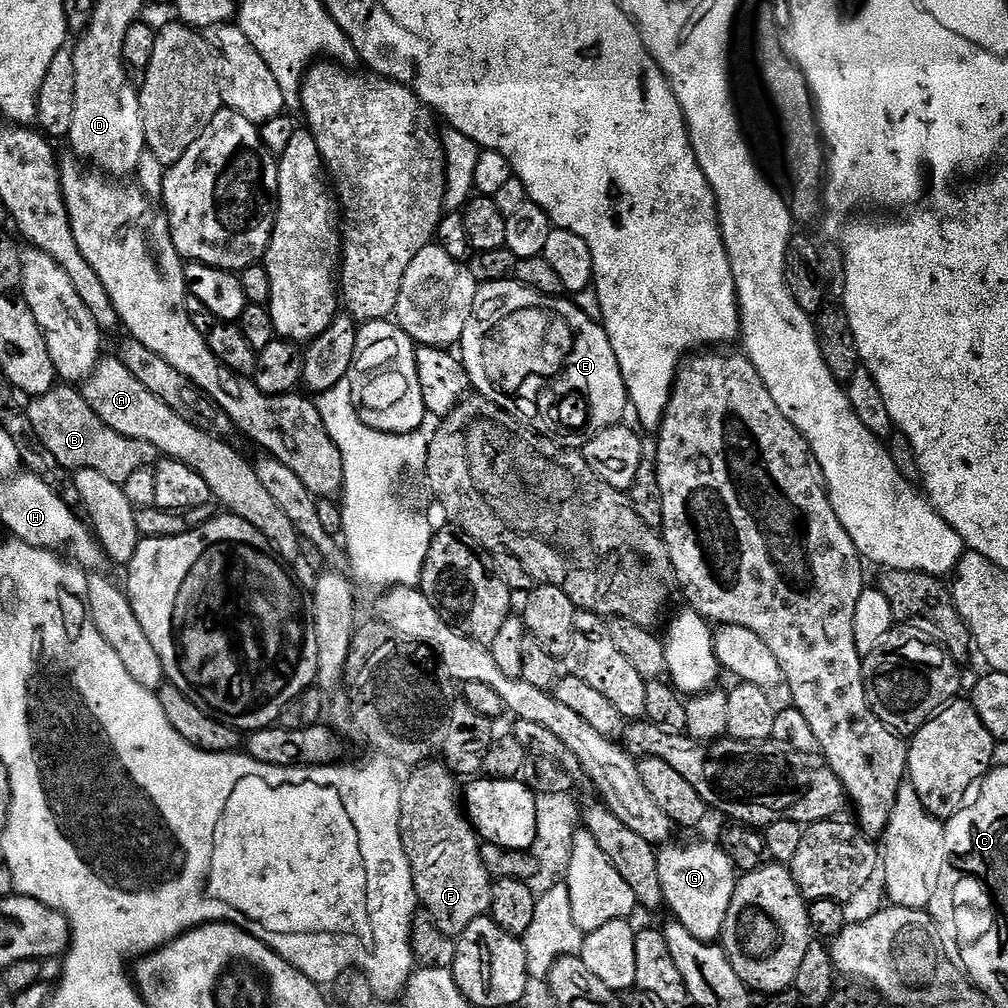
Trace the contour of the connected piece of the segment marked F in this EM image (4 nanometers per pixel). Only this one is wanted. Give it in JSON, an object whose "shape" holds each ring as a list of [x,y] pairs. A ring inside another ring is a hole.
{"shape":[[[428,762],[417,767],[409,780],[403,781],[401,790],[401,834],[406,858],[412,867],[416,887],[416,899],[423,911],[431,914],[438,922],[442,934],[458,938],[480,916],[492,911],[492,886],[494,877],[486,870],[480,853],[481,839],[476,835],[472,823],[462,811],[462,788],[457,777],[440,762]]]}

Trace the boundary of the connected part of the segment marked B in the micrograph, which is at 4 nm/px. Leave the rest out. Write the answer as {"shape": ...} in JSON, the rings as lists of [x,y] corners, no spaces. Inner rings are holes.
{"shape":[[[75,387],[52,388],[44,396],[35,397],[26,411],[38,438],[42,438],[42,446],[46,446],[46,450],[50,450],[50,454],[70,470],[98,470],[98,474],[106,474],[110,482],[123,486],[130,474],[138,474],[138,470],[143,468],[151,469],[161,459],[158,446],[150,446],[150,442],[138,442],[110,430],[110,426],[90,410]]]}

